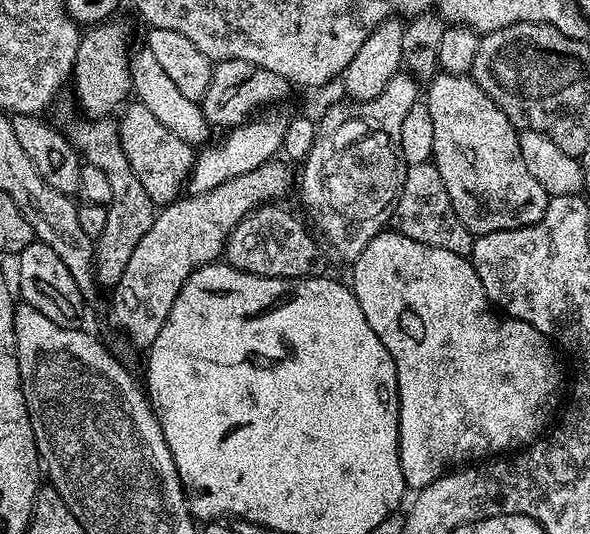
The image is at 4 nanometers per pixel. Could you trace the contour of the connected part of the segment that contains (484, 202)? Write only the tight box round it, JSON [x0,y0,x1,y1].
[425,71,549,236]

